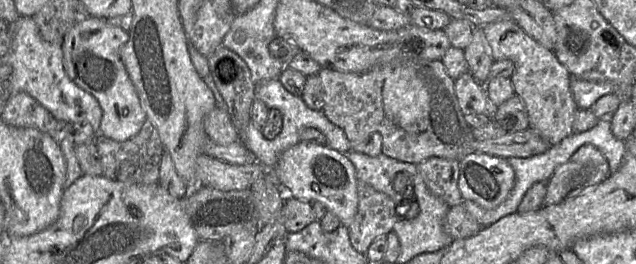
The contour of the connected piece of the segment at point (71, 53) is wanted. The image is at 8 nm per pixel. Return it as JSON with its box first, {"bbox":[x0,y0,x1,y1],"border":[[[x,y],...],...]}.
{"bbox":[61,16,147,142],"border":[[[90,16],[78,21],[61,44],[67,75],[76,85],[95,97],[102,109],[98,134],[118,142],[138,134],[147,119],[119,54],[120,48],[128,40],[129,32],[111,25],[107,19]]]}

